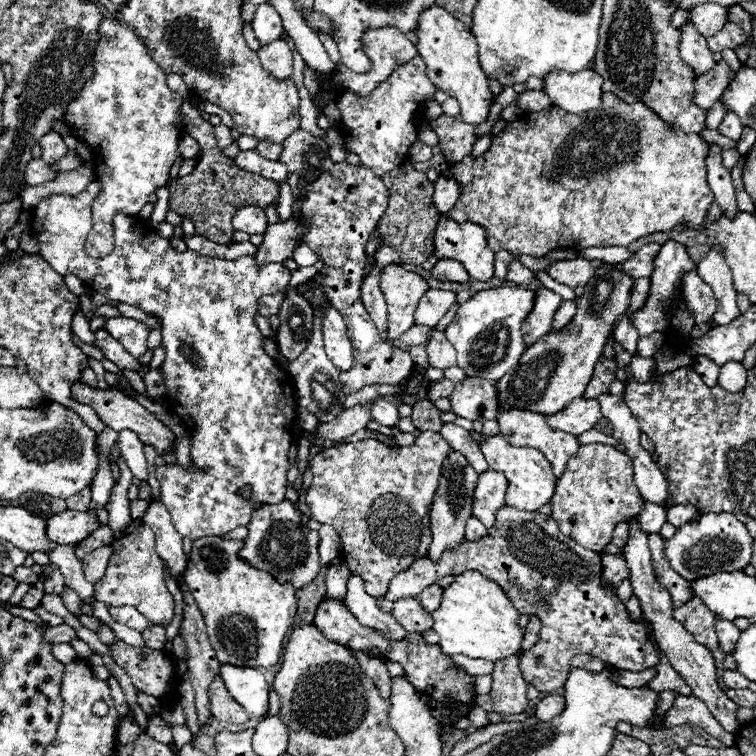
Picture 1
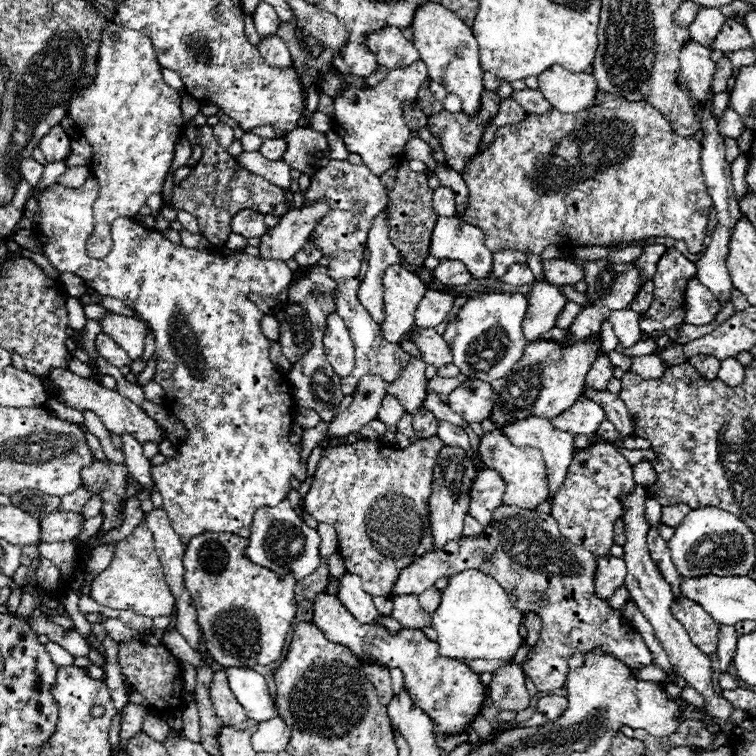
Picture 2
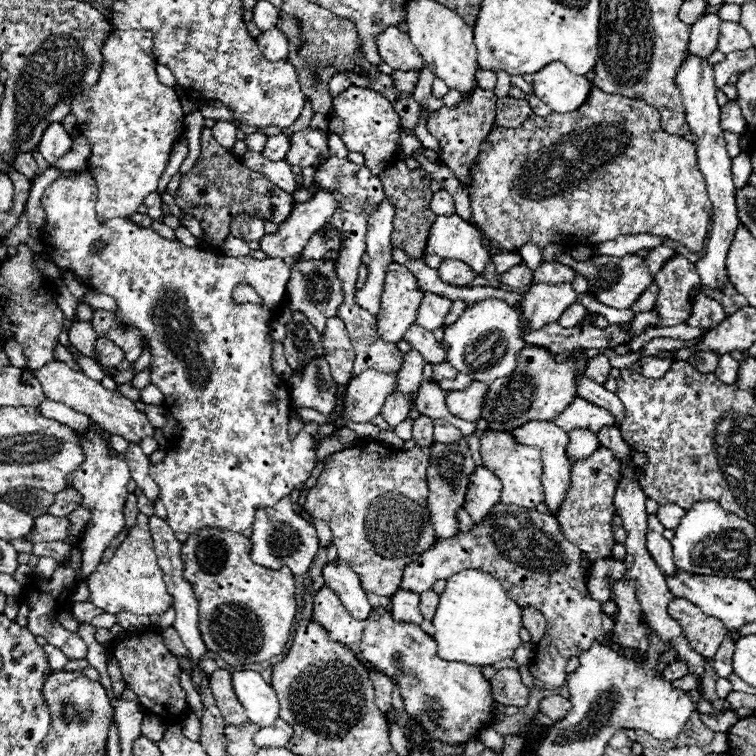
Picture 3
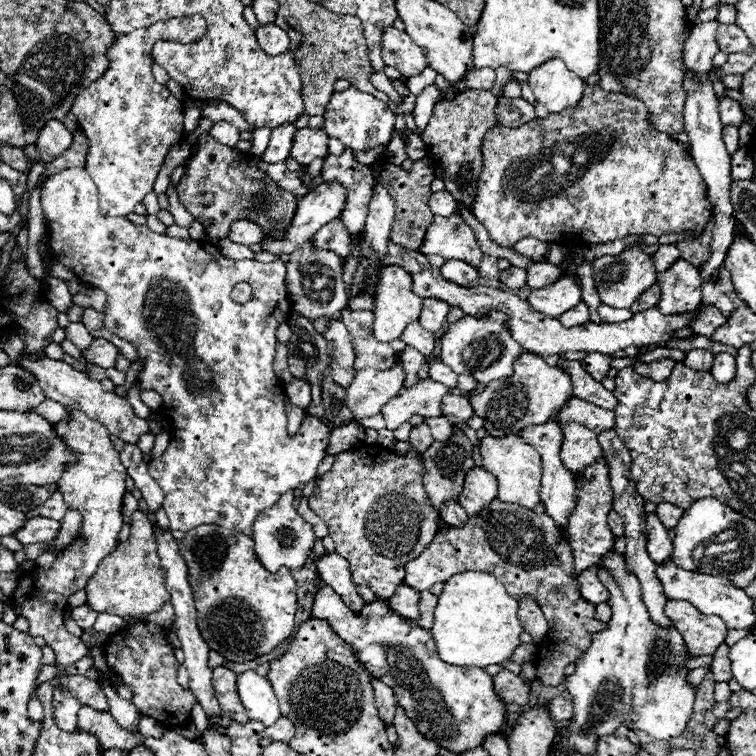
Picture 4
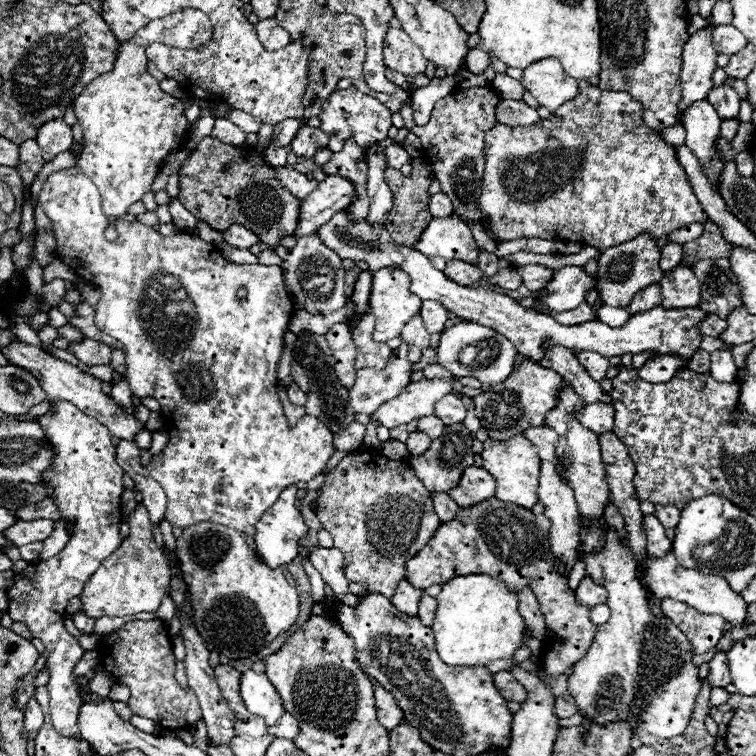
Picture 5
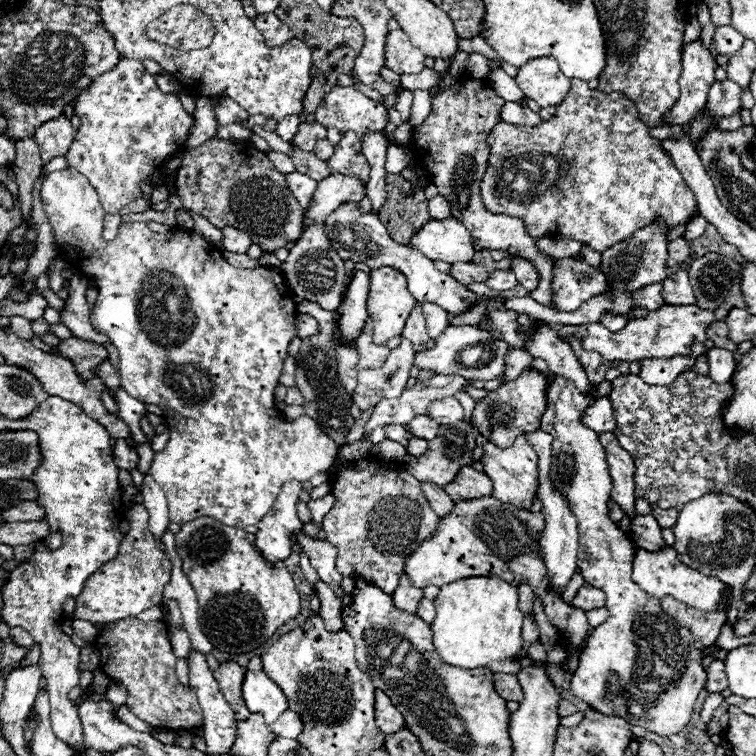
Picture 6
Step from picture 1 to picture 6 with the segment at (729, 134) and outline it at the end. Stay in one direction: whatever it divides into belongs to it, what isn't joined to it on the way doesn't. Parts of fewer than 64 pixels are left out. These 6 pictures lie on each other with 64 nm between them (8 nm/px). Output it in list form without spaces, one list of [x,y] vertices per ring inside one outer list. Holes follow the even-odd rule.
[[[732,80],[716,82],[708,92],[708,108],[718,116],[732,116],[740,110],[740,94],[742,88]]]

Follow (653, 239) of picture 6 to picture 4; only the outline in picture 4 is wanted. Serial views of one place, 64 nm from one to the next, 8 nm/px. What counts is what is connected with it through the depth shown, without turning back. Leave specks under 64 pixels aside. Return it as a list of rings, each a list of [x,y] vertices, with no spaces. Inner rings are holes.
[[[642,248],[624,250],[620,256],[602,256],[602,258],[596,258],[592,262],[592,274],[594,274],[596,290],[598,290],[598,296],[600,296],[602,304],[608,304],[612,308],[630,308],[636,302],[636,298],[646,288],[656,284],[654,264],[650,260],[650,256],[646,256],[642,252]]]

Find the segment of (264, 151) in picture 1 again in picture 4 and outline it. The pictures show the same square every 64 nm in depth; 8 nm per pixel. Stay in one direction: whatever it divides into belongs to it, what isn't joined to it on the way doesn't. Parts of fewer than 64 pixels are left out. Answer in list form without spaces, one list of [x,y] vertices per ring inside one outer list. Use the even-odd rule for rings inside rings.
[[[284,124],[272,130],[270,136],[270,144],[266,148],[266,152],[262,154],[262,160],[276,164],[276,162],[286,162],[290,156],[290,148],[292,148],[292,138],[294,138],[294,124]]]

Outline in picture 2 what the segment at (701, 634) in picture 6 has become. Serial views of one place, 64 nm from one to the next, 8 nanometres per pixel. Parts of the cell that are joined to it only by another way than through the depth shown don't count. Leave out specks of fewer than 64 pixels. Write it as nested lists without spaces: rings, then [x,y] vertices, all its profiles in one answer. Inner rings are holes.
[[[676,600],[672,604],[672,616],[684,624],[692,642],[706,654],[716,652],[718,644],[718,628],[720,624],[694,600]]]

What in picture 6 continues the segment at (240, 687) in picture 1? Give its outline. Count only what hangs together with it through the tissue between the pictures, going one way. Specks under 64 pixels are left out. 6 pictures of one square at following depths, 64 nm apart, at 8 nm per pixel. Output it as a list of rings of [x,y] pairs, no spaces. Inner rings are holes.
[[[246,670],[246,680],[242,682],[242,696],[246,708],[250,712],[262,714],[266,724],[276,722],[278,716],[288,710],[286,696],[262,670]]]

